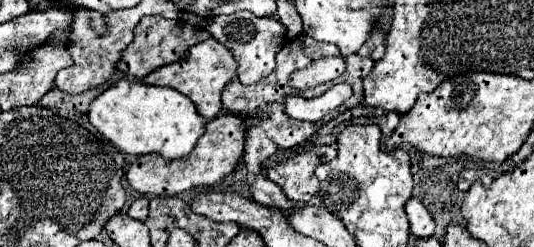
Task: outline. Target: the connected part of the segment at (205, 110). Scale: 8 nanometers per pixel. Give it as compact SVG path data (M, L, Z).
M204 41L204 43L196 45L196 55L192 55L188 51L188 55L178 61L178 67L180 67L182 73L168 73L168 65L158 67L156 71L152 71L144 79L144 83L158 85L158 87L172 87L172 89L184 93L186 97L190 97L202 117L206 117L206 119L216 117L222 111L222 101L220 101L222 89L226 87L228 81L232 81L236 77L236 59L234 59L234 55L222 45L222 57L218 57L216 41L212 41L212 43Z

